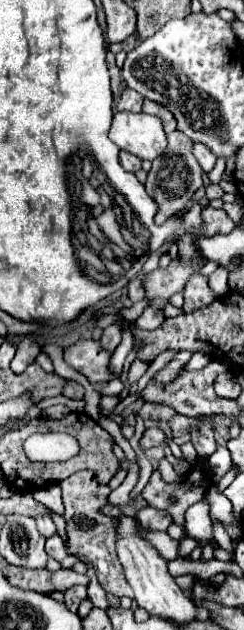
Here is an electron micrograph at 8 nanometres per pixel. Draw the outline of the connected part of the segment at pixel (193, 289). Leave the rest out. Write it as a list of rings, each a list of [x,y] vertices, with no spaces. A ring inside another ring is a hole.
[[[200,273],[190,277],[184,289],[183,296],[183,309],[186,313],[192,313],[192,311],[208,306],[218,299],[218,295],[208,285],[208,277],[200,275]]]

